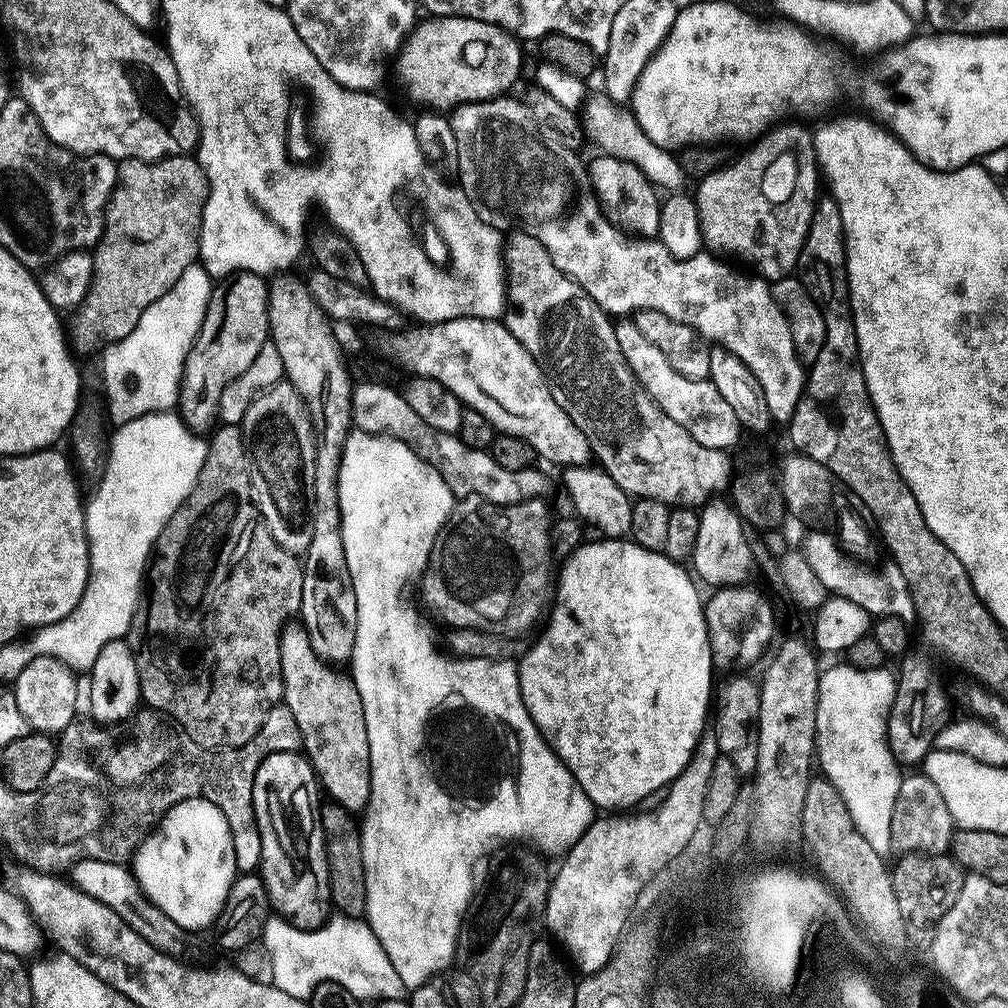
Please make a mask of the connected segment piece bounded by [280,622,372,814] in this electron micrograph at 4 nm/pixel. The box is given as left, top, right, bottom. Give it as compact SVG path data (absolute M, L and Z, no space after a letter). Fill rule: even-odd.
M292 622L285 627L280 638L282 678L284 679L283 703L288 706L297 726L295 731L304 739L303 755L316 771L317 781L325 793L345 811L358 814L369 807L372 799L372 771L370 770L370 742L366 734L366 718L362 698L355 683L343 684L318 654L311 648L311 638L303 623Z

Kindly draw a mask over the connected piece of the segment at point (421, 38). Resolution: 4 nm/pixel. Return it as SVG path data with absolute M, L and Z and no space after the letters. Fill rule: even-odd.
M455 14L424 19L413 29L398 62L405 70L404 80L414 95L421 96L422 99L434 103L431 105L437 109L444 110L449 106L468 104L472 100L493 99L507 93L507 88L519 78L522 44L506 29L498 27L497 24L487 24Z

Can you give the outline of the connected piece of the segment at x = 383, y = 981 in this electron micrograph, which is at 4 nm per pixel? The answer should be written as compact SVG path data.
M333 915L322 928L295 928L283 918L270 918L264 924L262 933L262 944L268 947L268 956L272 959L271 983L293 995L300 1000L308 1000L311 997L314 986L318 986L327 980L338 982L350 990L350 994L360 997L361 1001L368 1000L398 999L403 1000L406 996L406 989L402 978L398 978L398 970L394 970L394 962L382 950L378 938L372 933L367 923L354 919L351 916Z

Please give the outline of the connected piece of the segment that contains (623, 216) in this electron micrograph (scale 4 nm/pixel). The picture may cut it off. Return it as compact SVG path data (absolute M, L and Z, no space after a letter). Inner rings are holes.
M603 154L597 155L597 157L593 164L587 165L588 176L592 179L592 189L596 191L596 196L600 199L600 203L606 209L609 217L615 218L637 237L659 237L662 196L656 185L648 181L646 174L642 174L642 170L638 170L638 166L634 166L622 158Z

